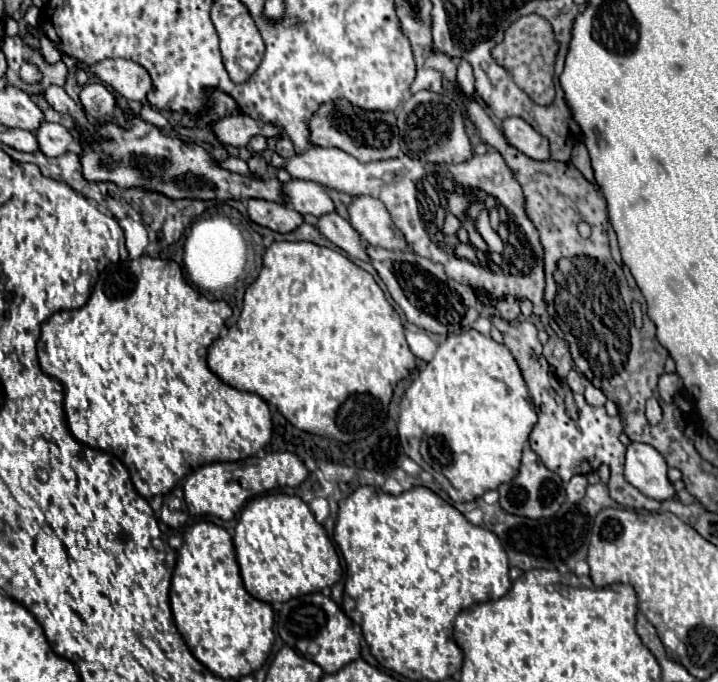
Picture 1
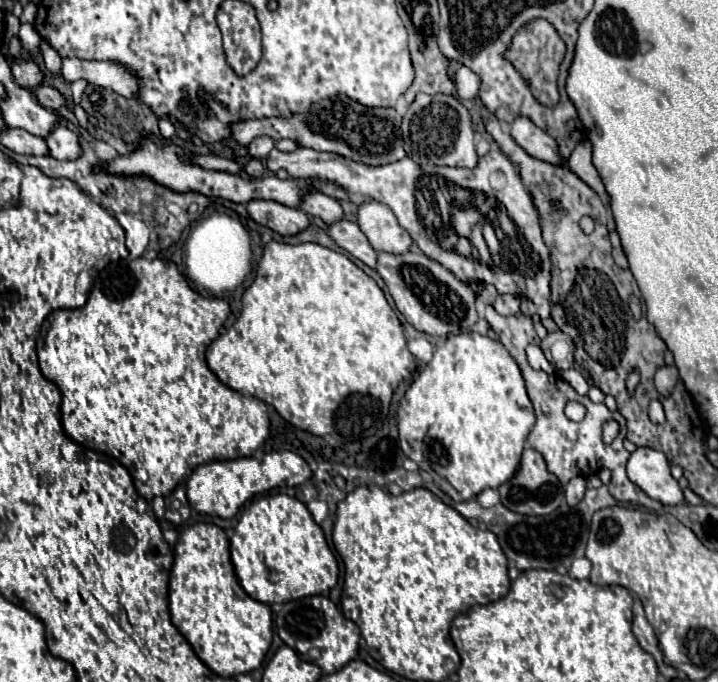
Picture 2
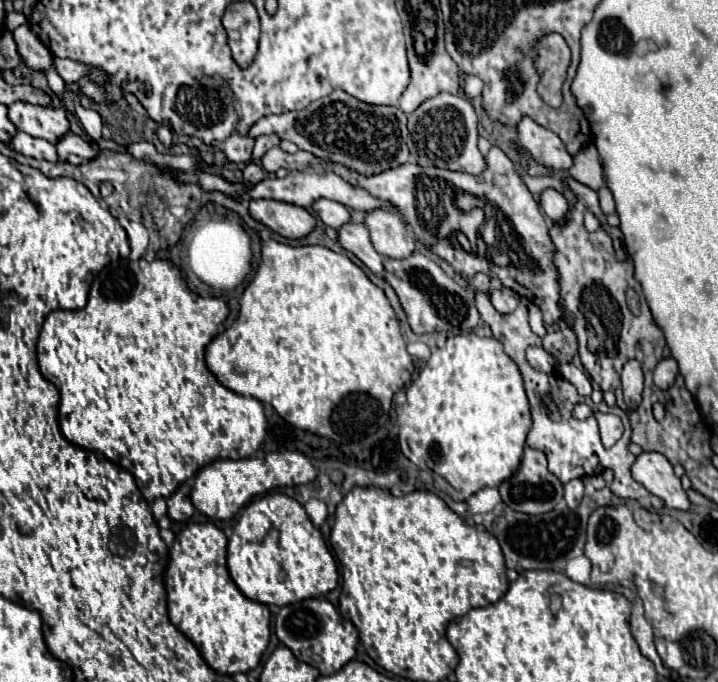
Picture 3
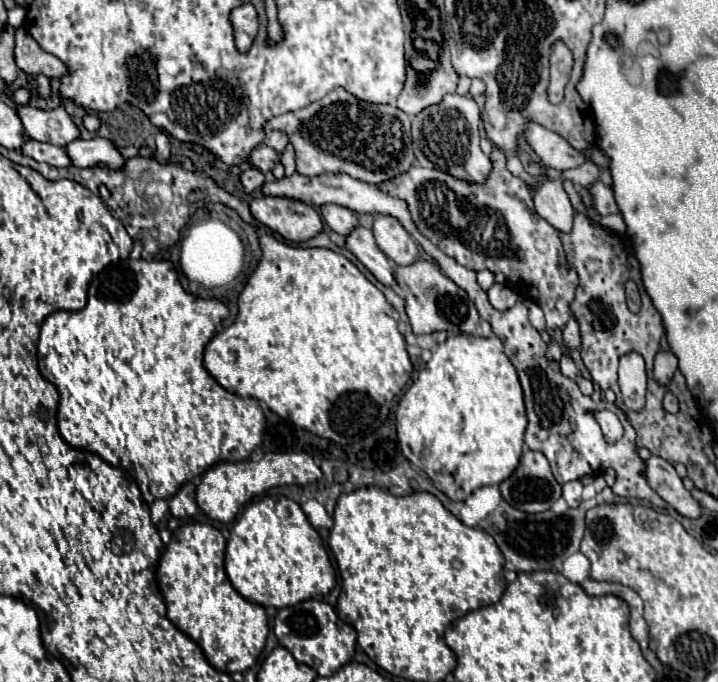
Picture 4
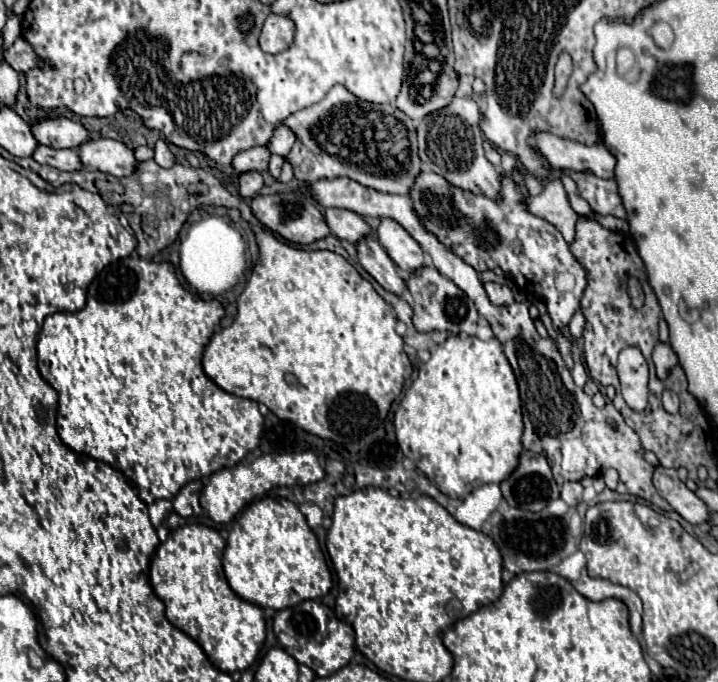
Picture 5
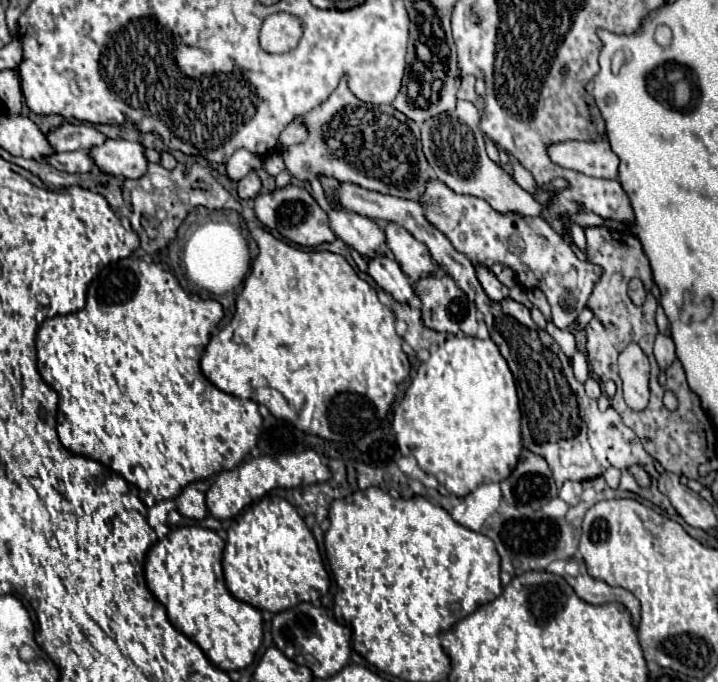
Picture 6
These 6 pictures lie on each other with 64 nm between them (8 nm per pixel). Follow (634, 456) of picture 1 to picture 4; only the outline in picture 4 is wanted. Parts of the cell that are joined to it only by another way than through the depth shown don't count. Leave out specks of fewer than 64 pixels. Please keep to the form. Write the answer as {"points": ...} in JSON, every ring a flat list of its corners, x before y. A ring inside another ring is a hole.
{"points":[[650,456,644,460,644,470,642,470,648,486,668,502,676,512,680,512,686,518,696,518,700,514,700,504,690,496,690,492,682,486,680,476,676,474,674,466,668,464,660,456]]}

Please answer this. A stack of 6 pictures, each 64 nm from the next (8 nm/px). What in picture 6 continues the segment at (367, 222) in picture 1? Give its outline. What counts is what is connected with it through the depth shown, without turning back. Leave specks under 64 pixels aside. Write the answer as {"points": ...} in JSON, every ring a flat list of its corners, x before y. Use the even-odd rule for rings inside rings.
{"points":[[388,222,384,234,386,248,394,254,402,272,410,276,412,282,416,282,424,274,434,274,438,266,432,262,432,258,428,258,428,248,422,242,418,242,408,230,394,222]]}

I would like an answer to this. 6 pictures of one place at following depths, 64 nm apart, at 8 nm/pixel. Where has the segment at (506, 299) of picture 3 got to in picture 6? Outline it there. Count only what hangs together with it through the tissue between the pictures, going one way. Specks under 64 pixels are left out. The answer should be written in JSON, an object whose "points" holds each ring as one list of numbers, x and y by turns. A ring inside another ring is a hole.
{"points":[[478,266,478,268,476,268,476,272,478,272,480,284,482,284,484,292,490,296,490,300,500,302,500,300,508,298,508,288,506,288,504,284,500,284,500,282,498,282,498,278,496,278,496,276,494,276,494,274,492,274,488,268]]}

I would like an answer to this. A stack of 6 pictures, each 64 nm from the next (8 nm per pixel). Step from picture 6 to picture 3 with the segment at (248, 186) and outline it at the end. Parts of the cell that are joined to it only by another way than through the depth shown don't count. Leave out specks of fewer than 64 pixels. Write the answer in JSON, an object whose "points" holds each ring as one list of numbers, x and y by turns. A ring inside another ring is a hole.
{"points":[[248,162,246,164,246,168,244,168,244,180,246,182,256,184,256,182,264,180,264,176,266,176,266,172,264,172,264,168,260,164,256,164,256,162]]}

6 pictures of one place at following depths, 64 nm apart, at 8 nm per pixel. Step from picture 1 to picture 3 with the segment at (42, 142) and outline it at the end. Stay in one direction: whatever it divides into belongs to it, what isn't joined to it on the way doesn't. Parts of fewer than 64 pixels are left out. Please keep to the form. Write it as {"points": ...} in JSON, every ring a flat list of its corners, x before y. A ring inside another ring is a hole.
{"points":[[66,132,54,146,56,146,58,158,64,160,64,162,70,162,70,164,88,162,88,158,94,158,98,154,98,146,96,144,82,140,74,132]]}

